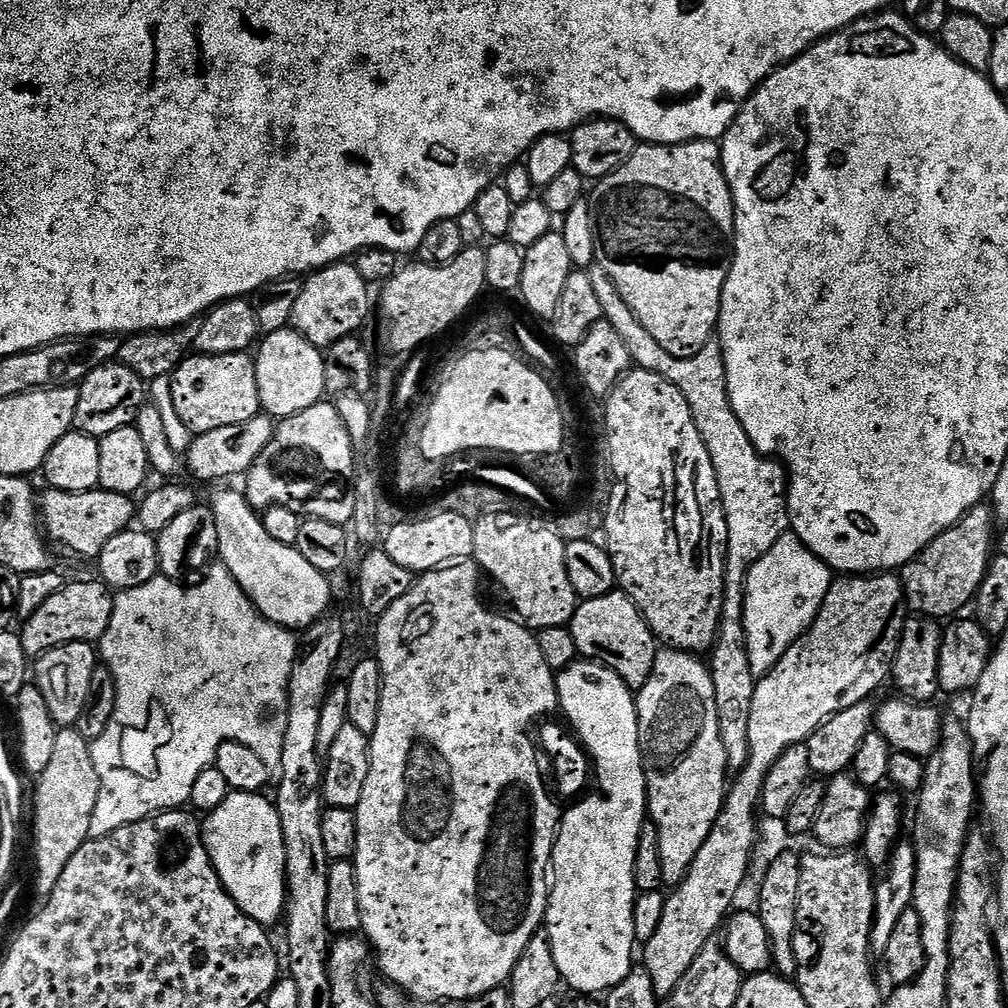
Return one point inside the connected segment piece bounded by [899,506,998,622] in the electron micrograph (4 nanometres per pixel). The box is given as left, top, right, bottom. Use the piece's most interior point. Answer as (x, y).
(941, 581)

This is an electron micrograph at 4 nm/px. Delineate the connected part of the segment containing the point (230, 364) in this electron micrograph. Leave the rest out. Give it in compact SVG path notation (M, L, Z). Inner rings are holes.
M248 352L238 354L218 354L217 356L201 356L189 354L172 373L172 401L178 418L188 427L189 432L199 434L218 430L221 426L238 426L238 422L250 422L250 418L261 415L258 398L258 378L256 377L256 361Z

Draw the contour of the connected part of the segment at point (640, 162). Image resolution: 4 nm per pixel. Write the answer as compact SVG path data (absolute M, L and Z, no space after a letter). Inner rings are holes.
M715 140L685 144L637 143L630 162L606 178L595 181L590 192L596 264L614 282L618 294L650 330L650 338L674 358L690 358L718 332L722 290L732 268L736 238L736 207L720 161L721 145Z

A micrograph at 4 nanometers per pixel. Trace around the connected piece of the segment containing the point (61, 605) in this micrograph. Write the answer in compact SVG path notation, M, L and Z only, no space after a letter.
M99 579L84 580L81 584L65 583L54 598L49 598L39 610L34 610L29 620L23 621L24 629L19 629L18 635L26 654L29 658L39 658L70 642L99 641L106 634L106 626L110 626L113 599L113 589Z

